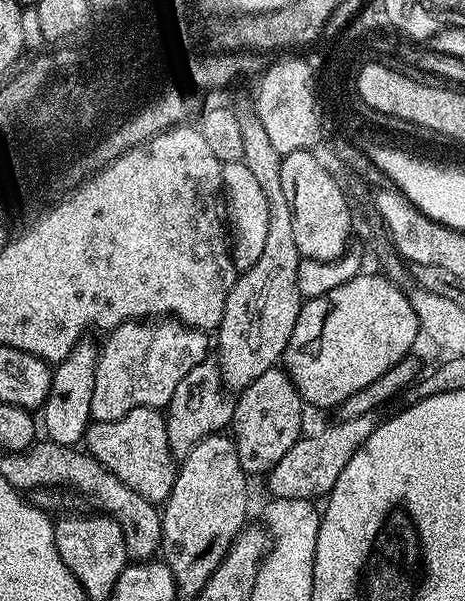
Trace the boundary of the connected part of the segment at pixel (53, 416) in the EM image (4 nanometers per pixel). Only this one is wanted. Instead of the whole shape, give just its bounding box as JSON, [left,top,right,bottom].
[44,339,100,446]

